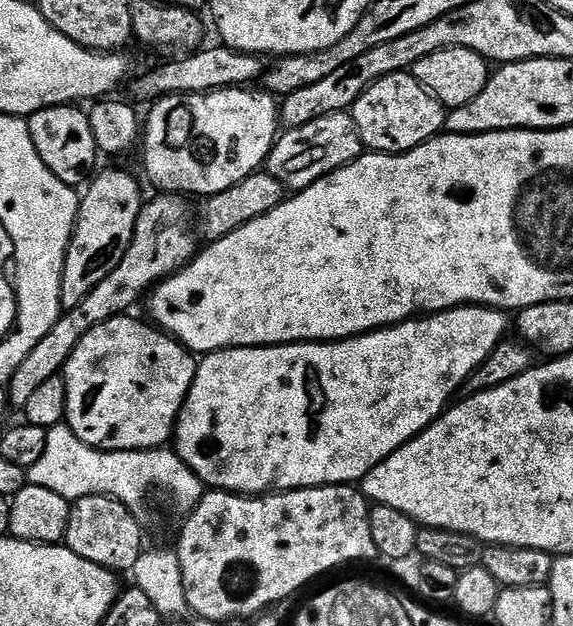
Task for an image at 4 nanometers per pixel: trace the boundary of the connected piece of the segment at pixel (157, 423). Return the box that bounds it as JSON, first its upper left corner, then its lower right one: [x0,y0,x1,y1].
[64,314,196,452]

